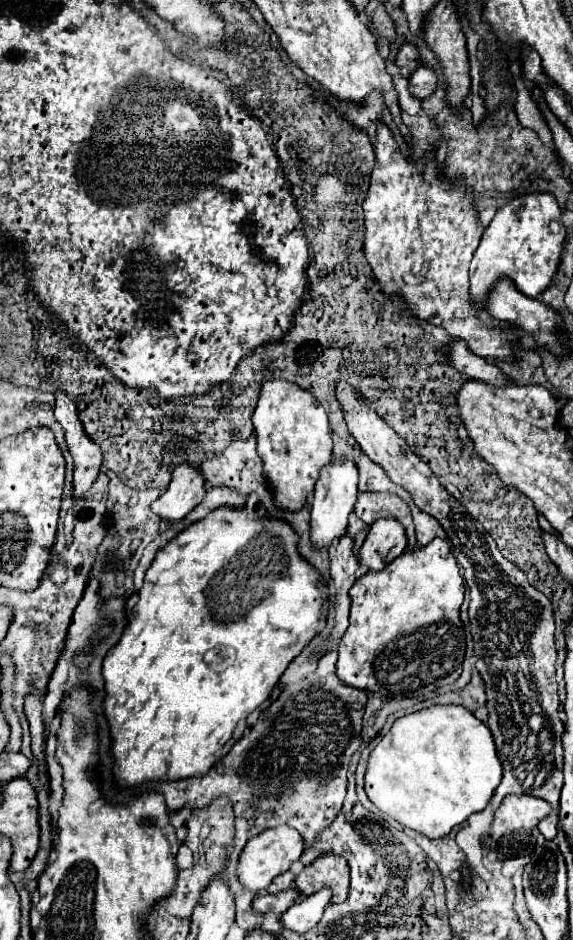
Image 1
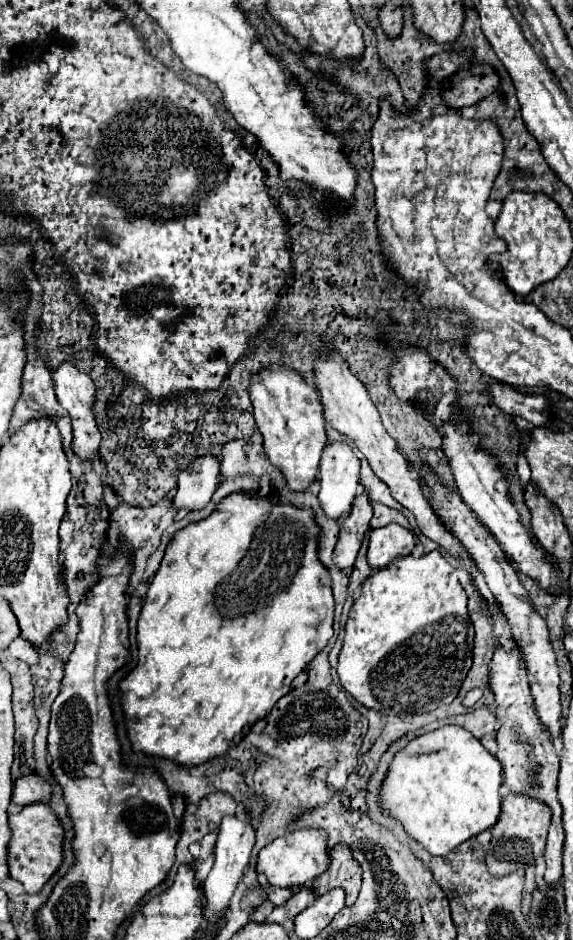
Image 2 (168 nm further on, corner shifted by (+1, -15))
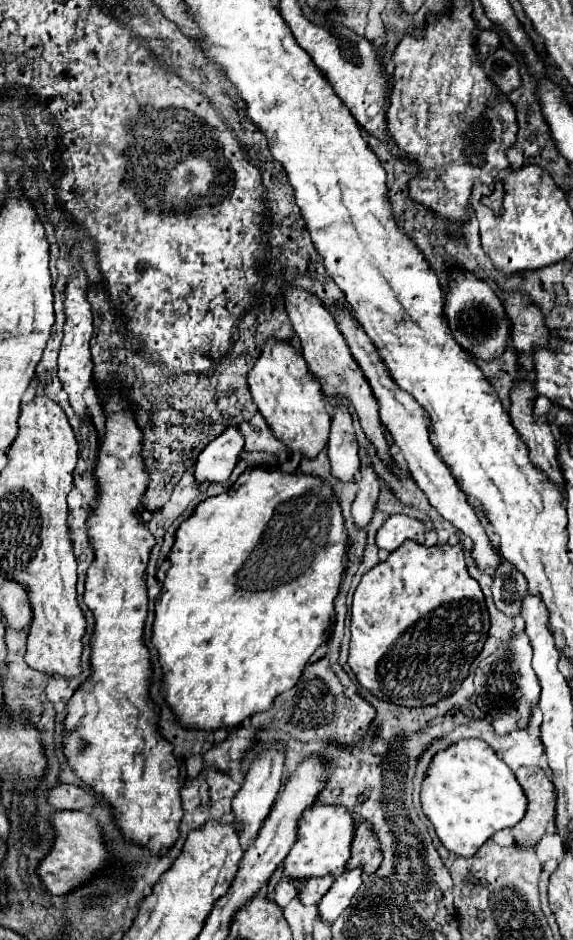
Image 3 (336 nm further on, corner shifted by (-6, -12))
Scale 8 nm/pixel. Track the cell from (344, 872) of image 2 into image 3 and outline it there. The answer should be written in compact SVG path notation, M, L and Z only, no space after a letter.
M360 823L356 827L354 839L352 839L352 855L348 859L346 871L348 869L362 869L362 879L368 879L380 865L382 861L382 851L378 847L378 841L370 829L368 823Z

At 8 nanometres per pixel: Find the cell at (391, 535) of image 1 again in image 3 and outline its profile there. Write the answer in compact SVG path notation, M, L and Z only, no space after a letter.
M392 515L376 533L376 547L382 553L396 551L404 541L412 539L416 543L424 543L424 525L406 515Z

